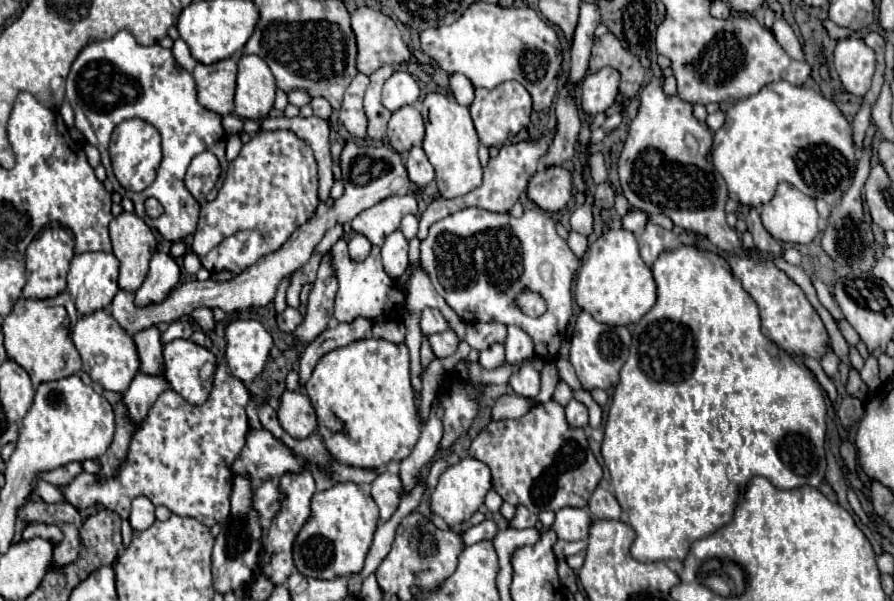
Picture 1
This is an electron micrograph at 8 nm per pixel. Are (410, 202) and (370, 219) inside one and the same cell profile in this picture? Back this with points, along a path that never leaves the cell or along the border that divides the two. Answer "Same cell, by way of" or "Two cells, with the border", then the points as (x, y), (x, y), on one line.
Same cell, by way of (391, 214)

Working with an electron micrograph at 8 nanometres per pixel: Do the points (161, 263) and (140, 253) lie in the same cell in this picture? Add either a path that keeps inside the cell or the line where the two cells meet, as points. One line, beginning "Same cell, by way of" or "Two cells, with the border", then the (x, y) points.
Two cells, with the border (134, 294), (142, 286), (142, 283), (144, 283), (146, 275), (149, 271), (150, 261), (152, 260), (152, 257), (155, 255), (155, 252), (158, 251)

